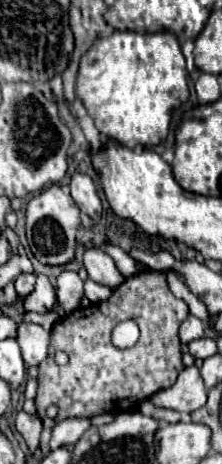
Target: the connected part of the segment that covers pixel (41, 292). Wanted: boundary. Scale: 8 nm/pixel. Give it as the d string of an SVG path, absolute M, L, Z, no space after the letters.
M38 274L38 278L36 278L36 290L24 300L24 308L28 312L40 312L40 314L44 314L44 312L52 310L54 304L56 304L56 290L54 290L54 286L50 284L48 276Z

